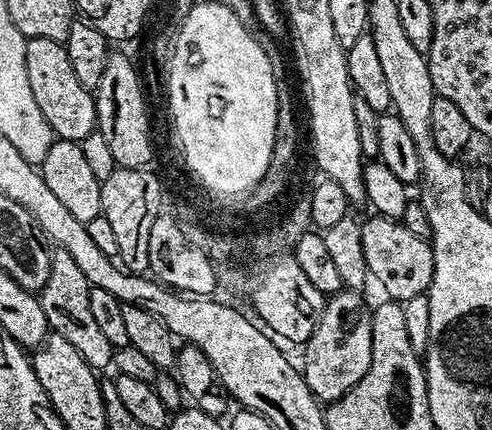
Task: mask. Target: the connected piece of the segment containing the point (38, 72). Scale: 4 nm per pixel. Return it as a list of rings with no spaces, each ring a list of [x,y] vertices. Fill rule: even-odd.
[[[35,37],[25,40],[27,57],[27,81],[31,81],[31,93],[39,105],[47,125],[51,125],[57,139],[80,141],[90,135],[97,125],[97,100],[90,88],[84,87],[71,69],[71,57],[67,57],[64,43],[56,43],[47,37]]]

